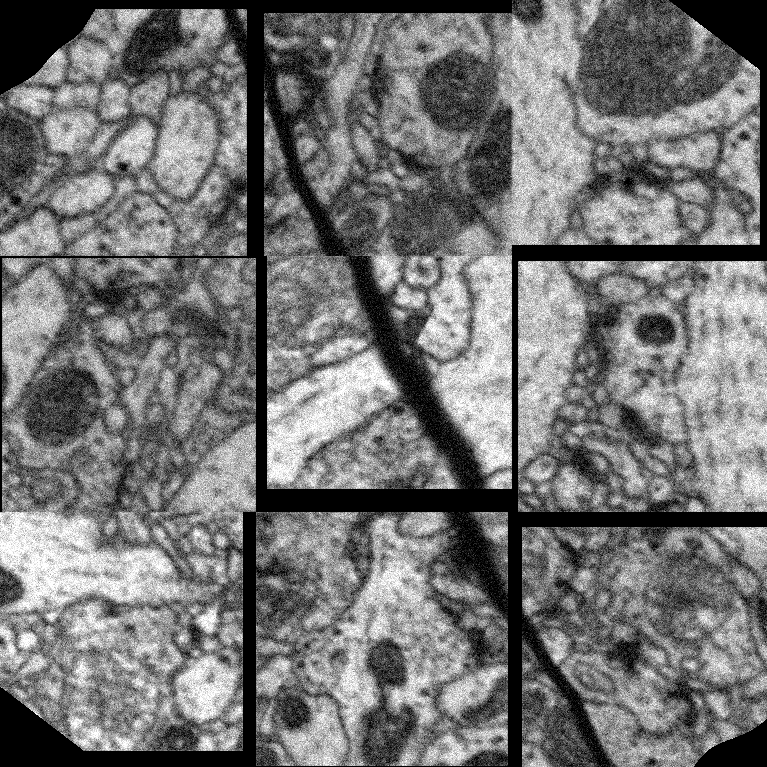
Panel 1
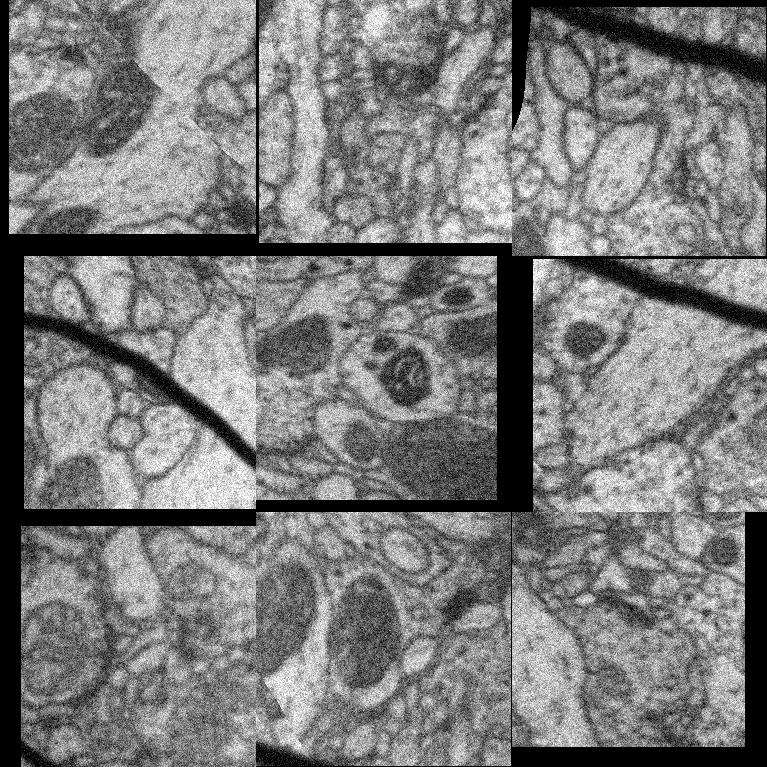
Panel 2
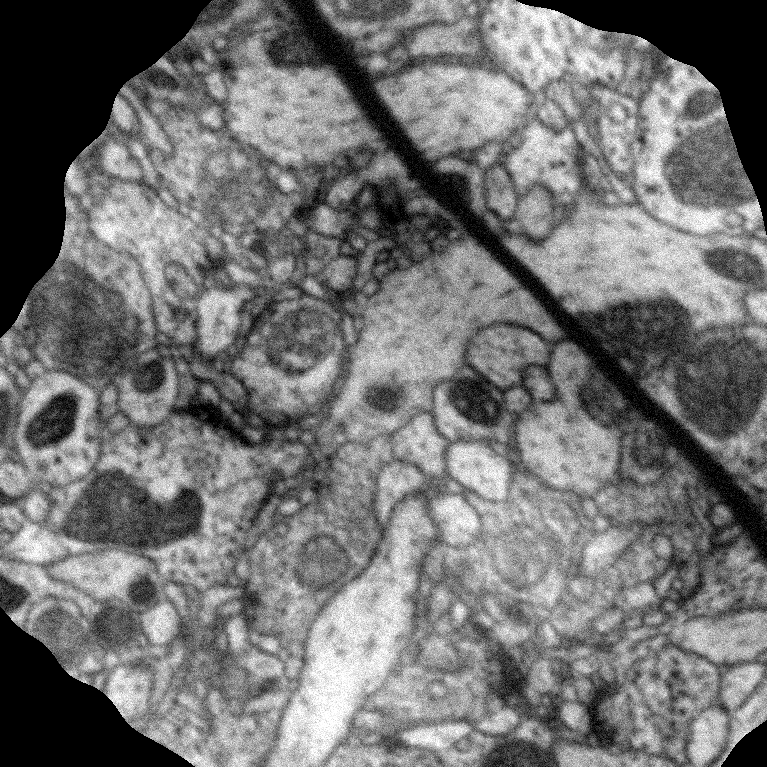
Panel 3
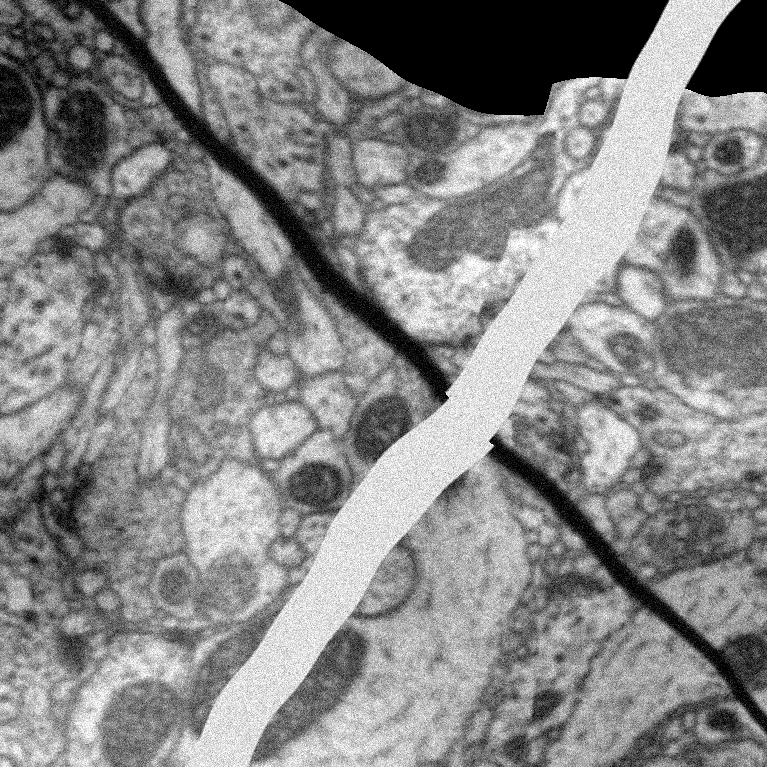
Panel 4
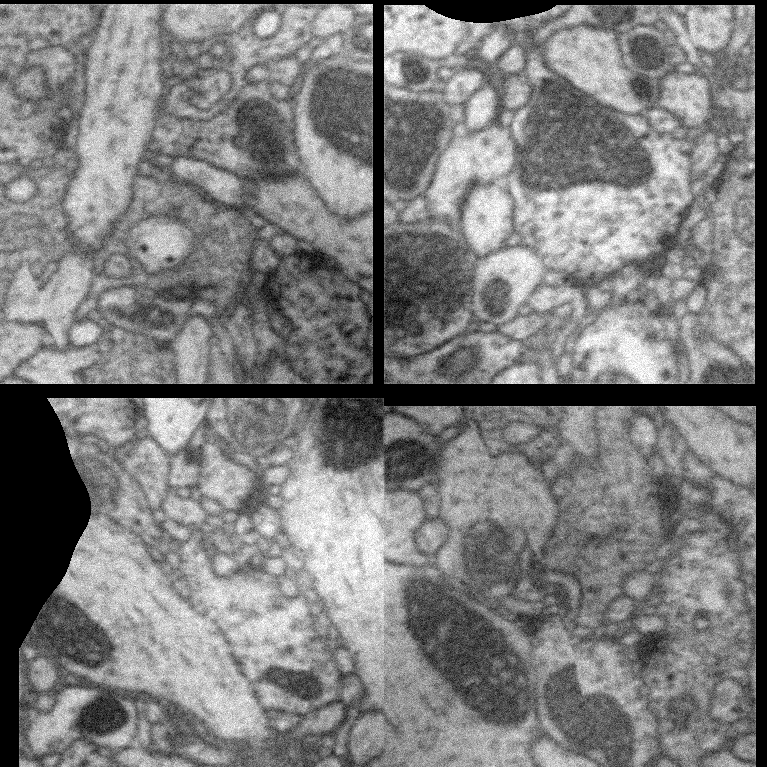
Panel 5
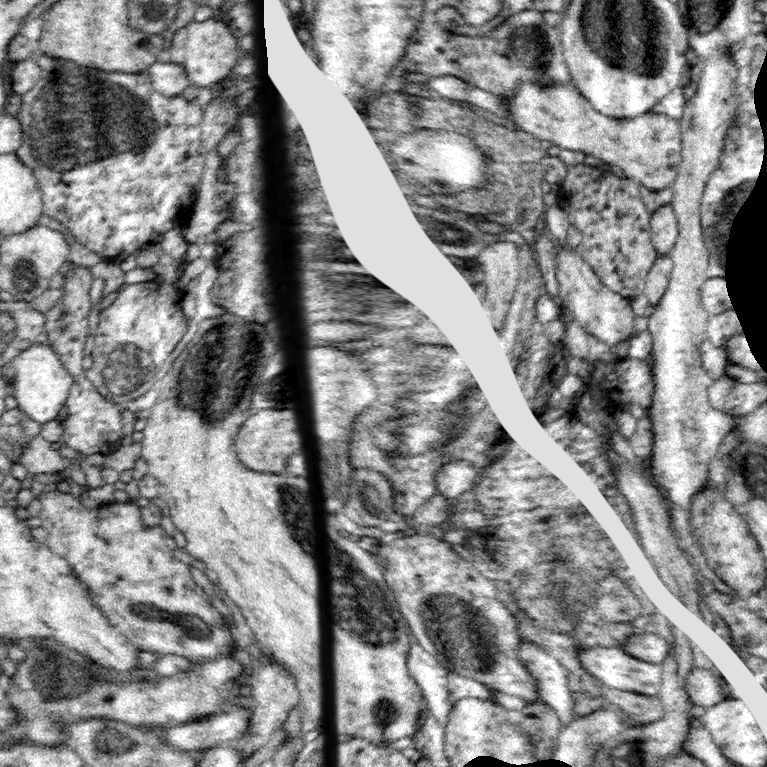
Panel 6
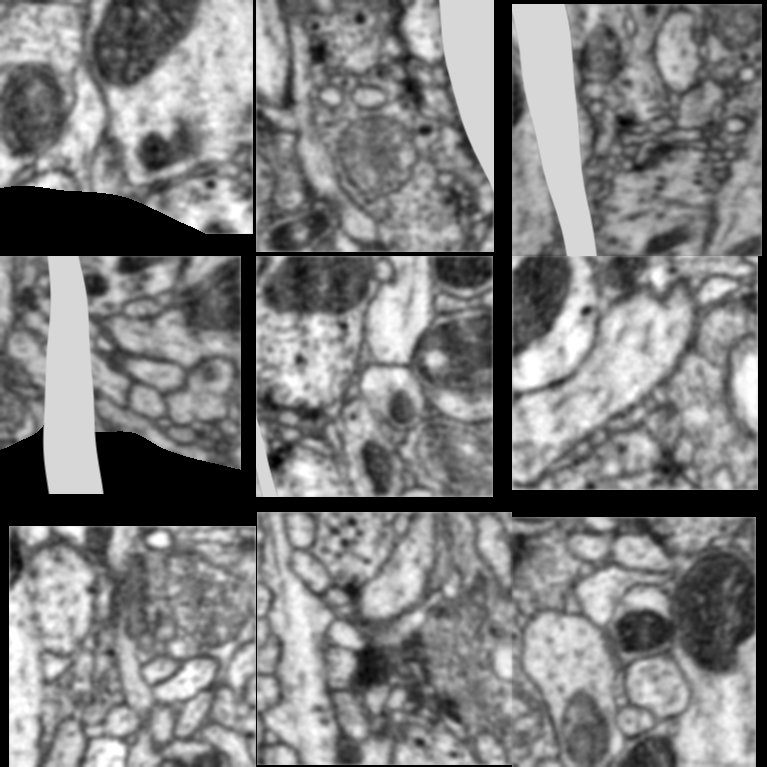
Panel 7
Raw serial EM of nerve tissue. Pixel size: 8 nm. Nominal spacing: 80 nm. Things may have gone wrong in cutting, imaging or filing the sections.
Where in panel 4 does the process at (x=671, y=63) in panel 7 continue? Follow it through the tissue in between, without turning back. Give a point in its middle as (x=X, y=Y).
(x=613, y=437)

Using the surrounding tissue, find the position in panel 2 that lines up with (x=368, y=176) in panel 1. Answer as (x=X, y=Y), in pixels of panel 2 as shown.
(x=37, y=11)

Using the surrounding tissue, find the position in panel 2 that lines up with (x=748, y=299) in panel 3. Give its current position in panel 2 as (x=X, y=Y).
(x=51, y=201)

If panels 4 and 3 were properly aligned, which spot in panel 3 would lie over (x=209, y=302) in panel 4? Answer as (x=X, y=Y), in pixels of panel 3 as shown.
(x=480, y=610)

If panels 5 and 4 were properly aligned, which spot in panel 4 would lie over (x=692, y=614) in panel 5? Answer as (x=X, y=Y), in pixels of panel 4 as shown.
(x=40, y=612)

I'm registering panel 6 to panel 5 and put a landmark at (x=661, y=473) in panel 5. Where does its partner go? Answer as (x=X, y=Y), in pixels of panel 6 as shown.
(x=550, y=350)

